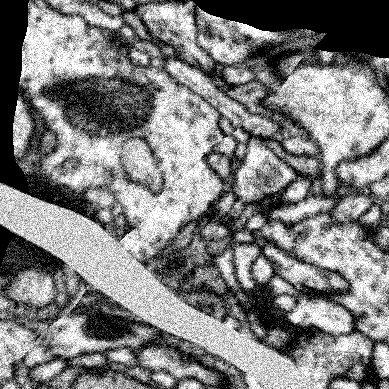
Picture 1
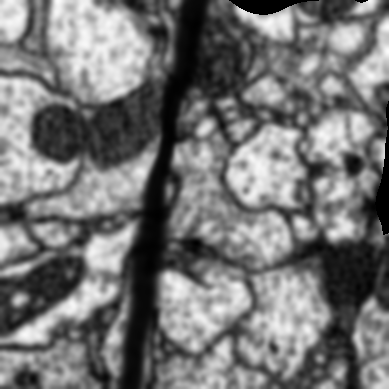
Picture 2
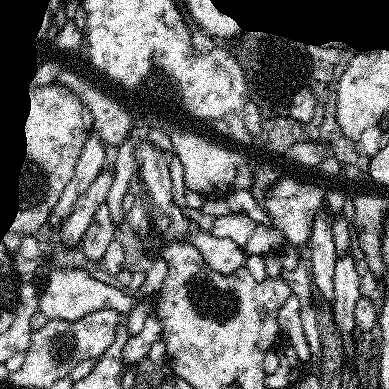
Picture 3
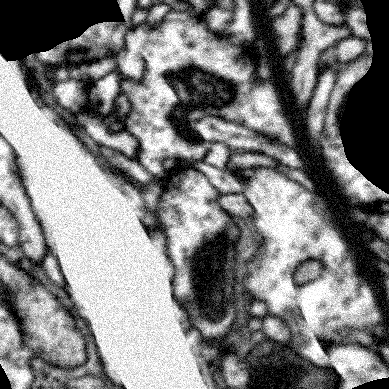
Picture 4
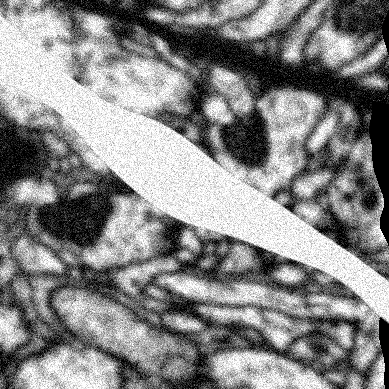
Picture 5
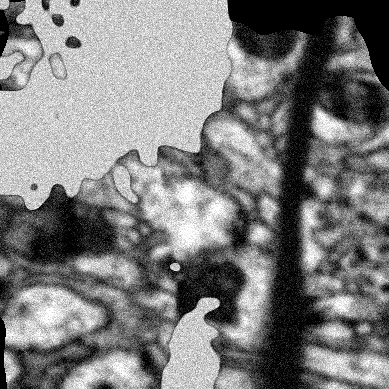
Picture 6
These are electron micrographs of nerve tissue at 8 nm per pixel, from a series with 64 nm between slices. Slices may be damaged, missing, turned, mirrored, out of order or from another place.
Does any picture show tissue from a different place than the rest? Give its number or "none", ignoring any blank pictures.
2

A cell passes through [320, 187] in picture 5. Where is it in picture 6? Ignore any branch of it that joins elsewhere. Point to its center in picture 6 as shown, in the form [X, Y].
[318, 285]

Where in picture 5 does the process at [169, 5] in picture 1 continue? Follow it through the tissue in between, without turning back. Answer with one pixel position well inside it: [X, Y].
[257, 141]

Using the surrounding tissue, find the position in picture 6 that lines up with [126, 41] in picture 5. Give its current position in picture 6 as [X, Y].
[166, 159]

